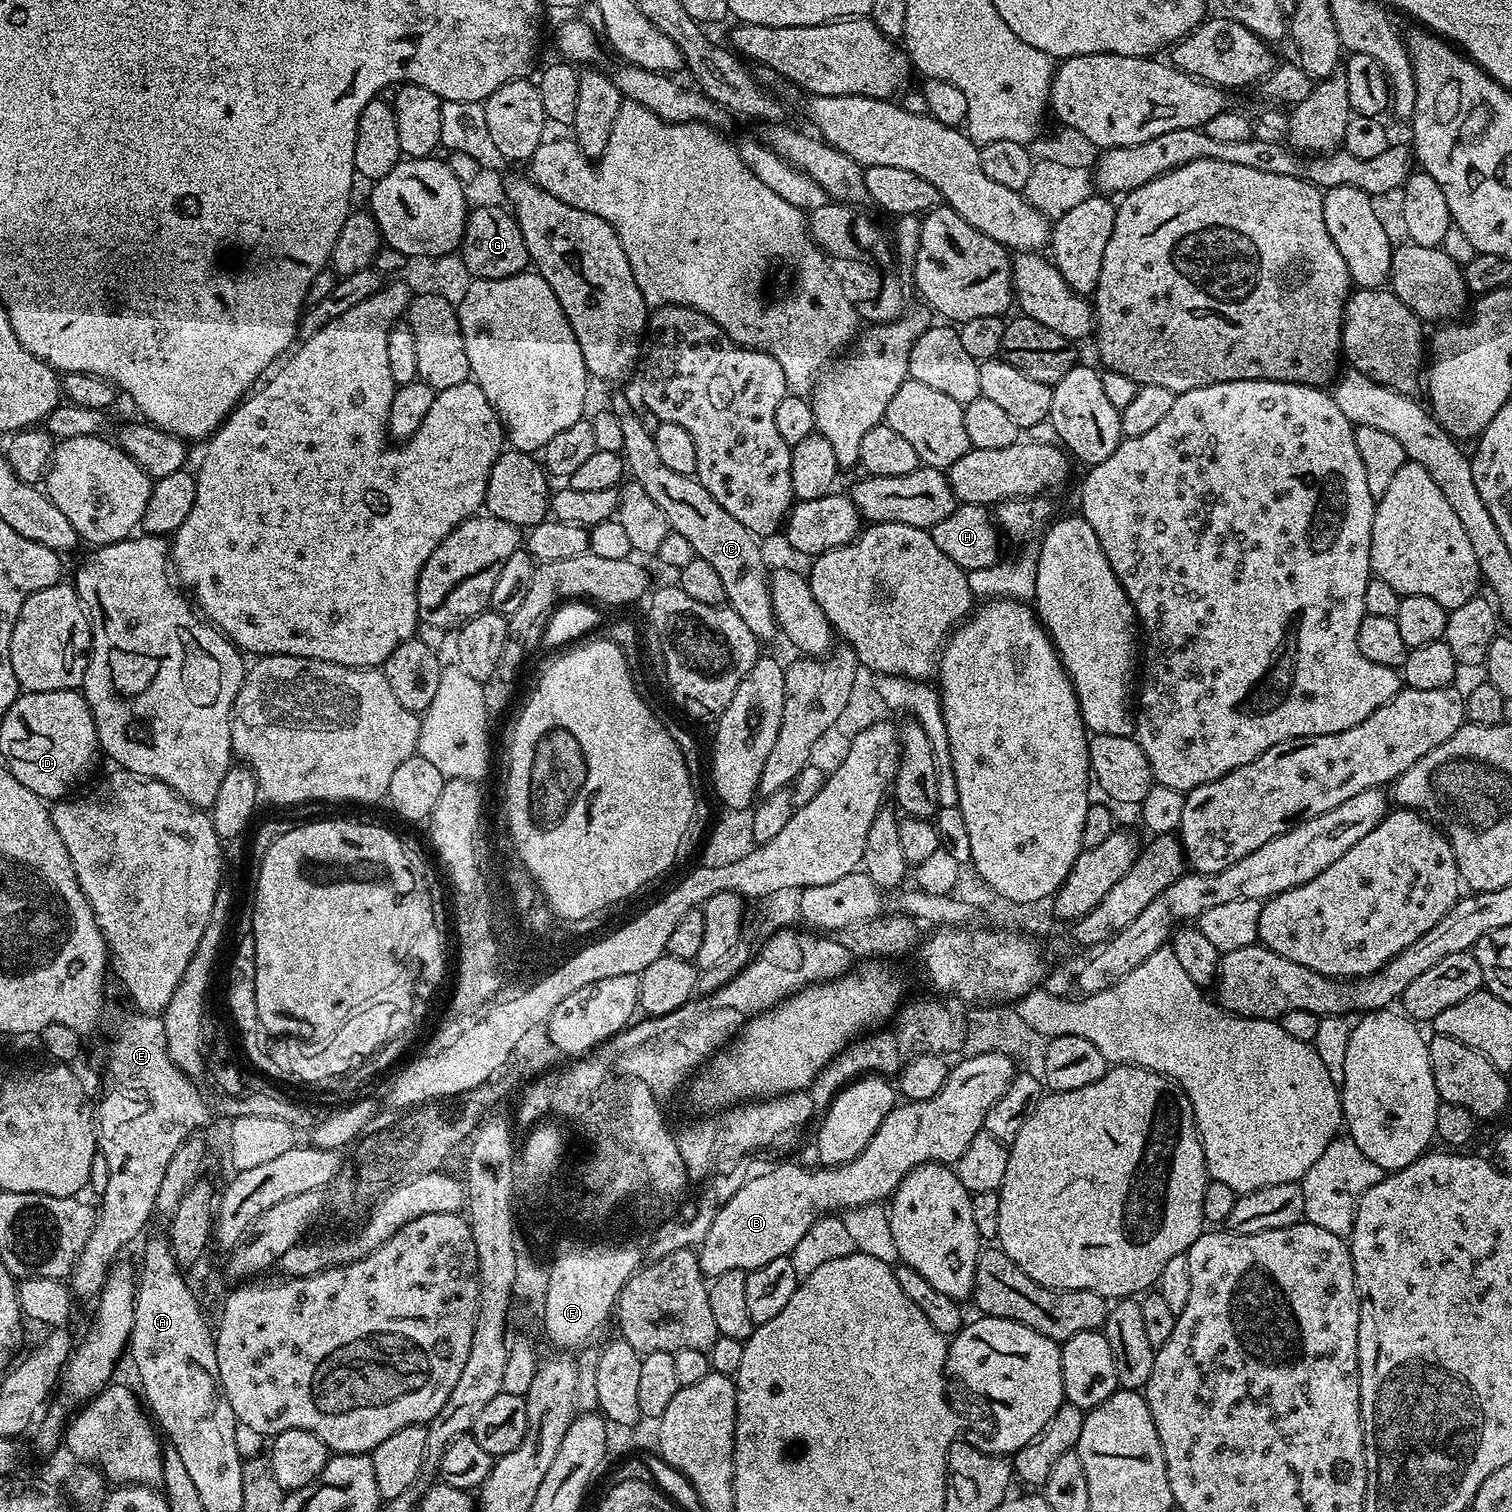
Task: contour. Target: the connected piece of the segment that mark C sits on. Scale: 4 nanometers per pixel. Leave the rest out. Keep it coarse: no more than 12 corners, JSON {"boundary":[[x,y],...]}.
{"boundary":[[622,419],[627,475],[722,578],[727,607],[778,629],[757,536],[699,480],[662,463],[649,425]]}

